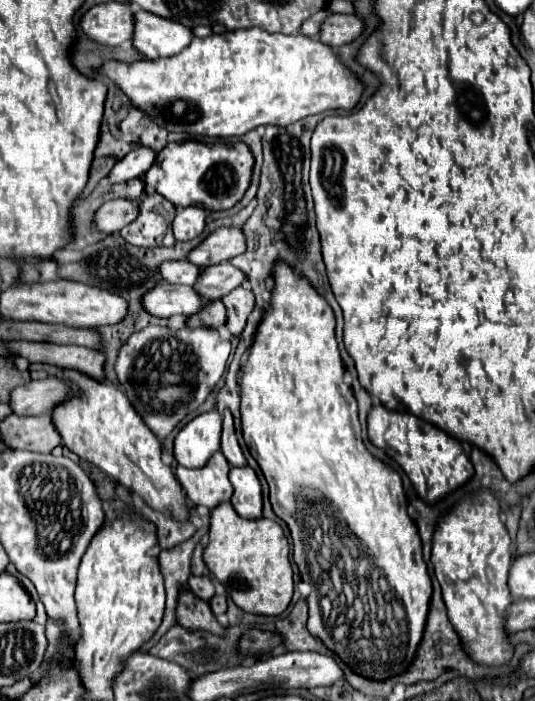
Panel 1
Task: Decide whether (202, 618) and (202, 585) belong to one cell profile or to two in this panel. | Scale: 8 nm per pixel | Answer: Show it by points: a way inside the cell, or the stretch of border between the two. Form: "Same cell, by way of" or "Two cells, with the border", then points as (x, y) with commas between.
Two cells, with the border (187, 584), (188, 589), (191, 592), (193, 592), (195, 596), (198, 596), (199, 598), (208, 601)

